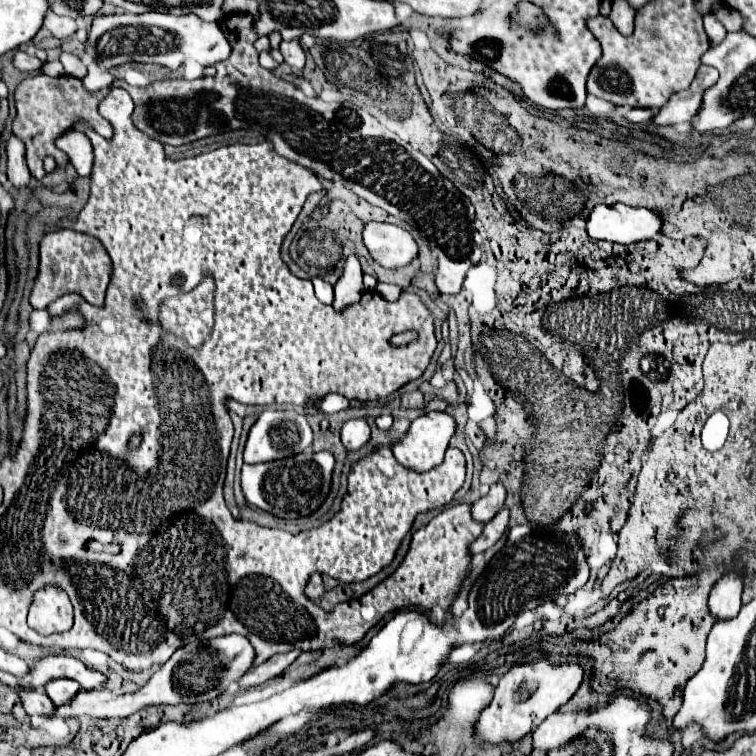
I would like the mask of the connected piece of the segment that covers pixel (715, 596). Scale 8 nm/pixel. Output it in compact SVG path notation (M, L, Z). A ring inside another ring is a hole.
M726 573L710 591L708 609L710 613L722 621L732 619L740 613L740 595L742 595L742 575Z

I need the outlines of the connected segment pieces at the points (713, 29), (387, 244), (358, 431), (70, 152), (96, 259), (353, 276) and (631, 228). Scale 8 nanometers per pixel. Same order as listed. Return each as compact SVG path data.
M712 13L703 17L703 26L712 47L718 45L719 40L723 40L727 34L724 26Z
M364 221L362 239L372 259L384 269L406 267L412 259L418 257L418 243L414 237L390 223Z
M350 419L342 425L342 443L347 451L358 451L370 439L370 427L364 419Z
M68 131L58 139L58 149L70 157L70 163L76 167L80 177L90 177L90 171L94 167L94 149L84 133Z
M63 230L46 235L40 245L40 273L30 295L34 309L46 309L68 293L80 293L90 305L104 305L104 295L112 277L112 259L106 247L92 235Z
M352 254L346 259L342 277L334 285L334 311L344 311L346 307L358 303L362 299L362 293L362 269L356 254Z
M616 203L610 207L598 205L586 221L586 231L592 239L632 245L652 239L660 233L662 225L664 215L660 215L656 209Z

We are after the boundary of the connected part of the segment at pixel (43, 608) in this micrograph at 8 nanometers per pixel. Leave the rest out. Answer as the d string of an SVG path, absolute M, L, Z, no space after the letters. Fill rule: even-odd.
M44 587L34 595L28 625L40 635L64 633L72 627L72 603L58 587Z

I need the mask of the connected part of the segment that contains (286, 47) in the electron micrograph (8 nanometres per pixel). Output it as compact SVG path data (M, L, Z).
M282 41L280 43L280 53L284 57L284 63L288 63L292 71L302 71L304 69L306 55L304 55L298 41Z

